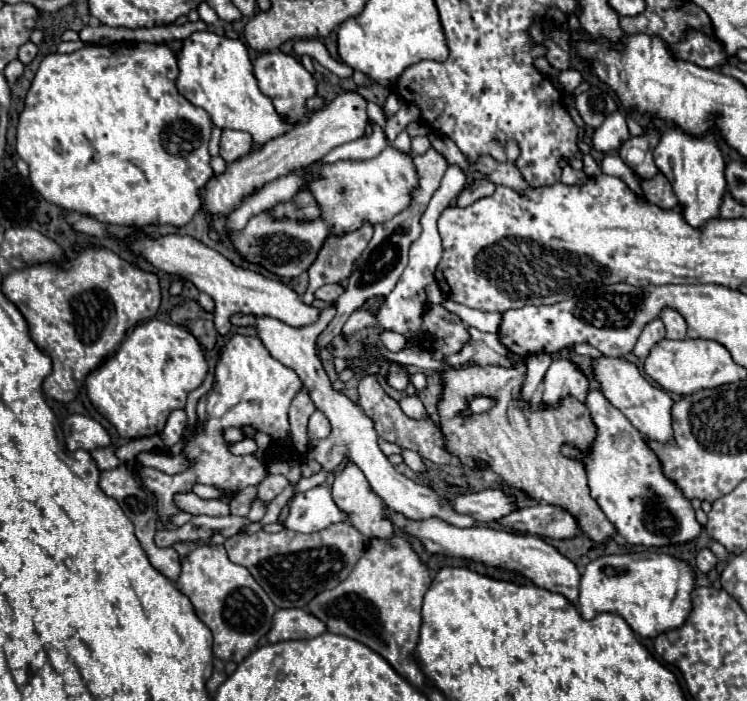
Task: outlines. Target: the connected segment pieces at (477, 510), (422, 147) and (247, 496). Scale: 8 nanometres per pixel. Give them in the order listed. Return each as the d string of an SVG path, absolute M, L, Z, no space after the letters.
M485 489L479 493L459 495L453 499L455 511L471 515L475 521L493 523L501 517L517 511L517 497L505 493L503 489Z
M413 137L413 139L411 139L411 155L413 155L413 157L423 155L429 147L431 147L431 143L429 143L427 137Z
M258 485L249 486L241 490L230 502L232 515L246 517L249 513L251 502L257 495Z

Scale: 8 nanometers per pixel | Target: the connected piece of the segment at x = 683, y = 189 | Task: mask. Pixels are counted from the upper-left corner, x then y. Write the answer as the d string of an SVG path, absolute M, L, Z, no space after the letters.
M669 127L655 147L653 157L659 171L671 181L671 187L679 199L679 207L683 209L681 215L691 227L701 227L707 221L719 217L719 207L725 195L725 161L721 157L713 131L703 137L695 137L683 133L677 127Z

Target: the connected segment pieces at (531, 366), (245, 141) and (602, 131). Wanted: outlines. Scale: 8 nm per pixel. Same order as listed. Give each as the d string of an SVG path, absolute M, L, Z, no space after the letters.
M539 353L539 355L531 355L527 359L527 377L525 377L525 383L523 383L523 389L521 389L521 397L523 401L529 401L533 391L537 389L537 385L541 383L545 371L549 369L553 357L549 353Z
M225 129L221 135L221 145L219 145L219 155L225 159L225 163L237 161L239 157L245 157L253 147L253 139L245 131L237 129Z
M615 111L611 113L611 117L607 117L603 121L601 127L595 129L595 135L593 135L593 145L597 151L601 153L613 153L617 151L627 139L629 139L629 129L627 129L627 123L625 123L625 117L621 111Z

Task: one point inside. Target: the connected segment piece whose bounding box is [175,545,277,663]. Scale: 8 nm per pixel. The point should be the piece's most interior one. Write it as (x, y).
(226, 598)

